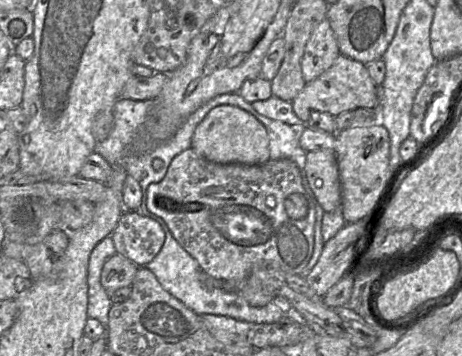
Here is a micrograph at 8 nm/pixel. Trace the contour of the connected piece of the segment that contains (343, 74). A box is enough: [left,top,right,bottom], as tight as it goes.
[291,54,380,123]

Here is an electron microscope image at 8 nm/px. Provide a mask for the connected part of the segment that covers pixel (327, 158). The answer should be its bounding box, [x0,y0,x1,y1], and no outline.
[304,151,341,212]

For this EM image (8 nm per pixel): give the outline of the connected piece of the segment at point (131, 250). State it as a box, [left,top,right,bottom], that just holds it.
[111,211,165,267]

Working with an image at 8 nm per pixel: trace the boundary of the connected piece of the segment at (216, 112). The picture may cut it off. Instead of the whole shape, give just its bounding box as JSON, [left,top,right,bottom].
[191,105,270,165]

